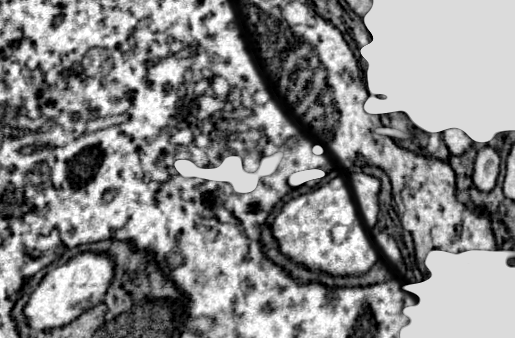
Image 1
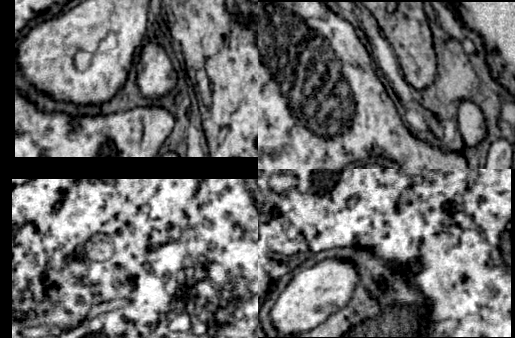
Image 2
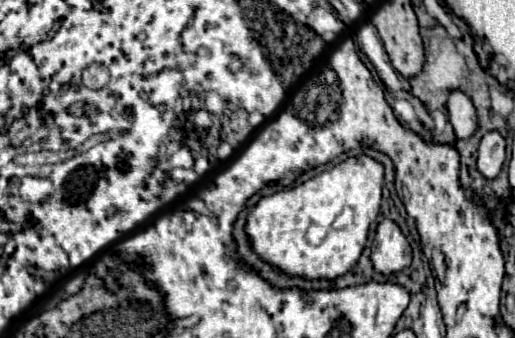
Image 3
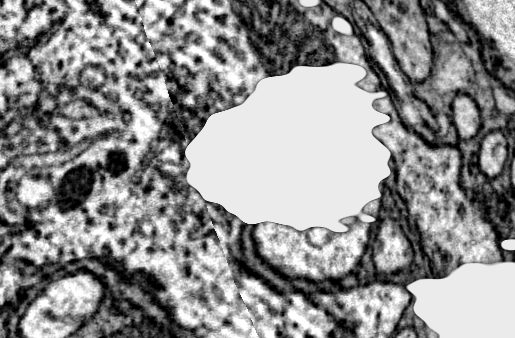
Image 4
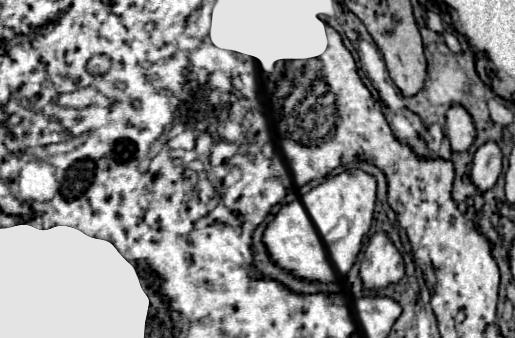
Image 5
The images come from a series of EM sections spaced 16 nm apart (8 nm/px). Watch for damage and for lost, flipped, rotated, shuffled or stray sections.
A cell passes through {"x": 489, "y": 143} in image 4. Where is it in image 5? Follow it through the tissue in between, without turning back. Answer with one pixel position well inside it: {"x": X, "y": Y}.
{"x": 489, "y": 160}

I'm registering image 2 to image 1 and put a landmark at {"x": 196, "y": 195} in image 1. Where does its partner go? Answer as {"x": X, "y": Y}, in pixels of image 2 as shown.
{"x": 435, "y": 203}

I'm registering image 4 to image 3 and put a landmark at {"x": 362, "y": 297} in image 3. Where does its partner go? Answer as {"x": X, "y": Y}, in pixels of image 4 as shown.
{"x": 367, "y": 296}

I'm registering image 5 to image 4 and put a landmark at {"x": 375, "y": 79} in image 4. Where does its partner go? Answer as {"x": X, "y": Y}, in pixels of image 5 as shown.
{"x": 366, "y": 92}

